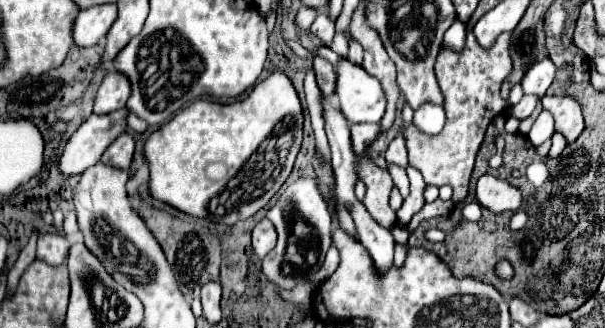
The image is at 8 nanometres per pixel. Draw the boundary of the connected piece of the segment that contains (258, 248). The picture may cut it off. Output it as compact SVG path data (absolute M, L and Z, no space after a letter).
M263 219L255 225L253 229L253 249L257 253L257 257L265 257L277 243L277 231L275 225L269 219Z

